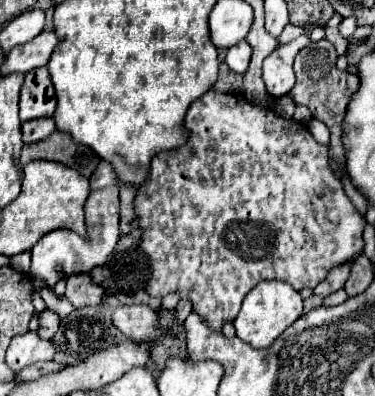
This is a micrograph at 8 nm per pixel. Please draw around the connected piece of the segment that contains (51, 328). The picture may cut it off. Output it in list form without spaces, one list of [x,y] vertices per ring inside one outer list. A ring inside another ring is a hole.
[[[44,310],[40,316],[40,328],[38,328],[38,334],[40,338],[44,340],[52,340],[52,336],[58,332],[58,326],[60,326],[60,316],[52,310]]]

